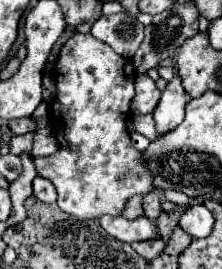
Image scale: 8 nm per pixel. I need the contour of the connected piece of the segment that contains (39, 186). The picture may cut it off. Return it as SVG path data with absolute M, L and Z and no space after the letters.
M37 176L37 178L33 180L33 194L35 194L41 202L47 202L47 204L53 204L53 202L57 200L55 186L53 186L49 180L41 178L41 176Z

